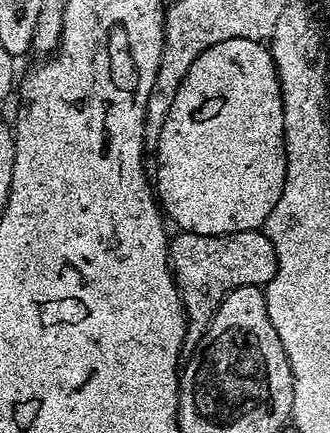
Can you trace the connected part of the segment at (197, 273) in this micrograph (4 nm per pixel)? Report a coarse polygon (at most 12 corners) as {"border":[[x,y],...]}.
{"border":[[181,231],[170,269],[187,326],[205,333],[227,293],[265,287],[265,232]]}

